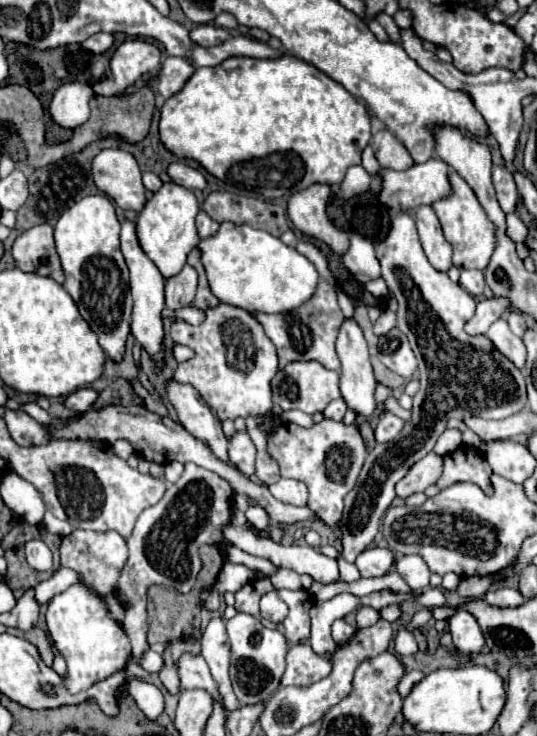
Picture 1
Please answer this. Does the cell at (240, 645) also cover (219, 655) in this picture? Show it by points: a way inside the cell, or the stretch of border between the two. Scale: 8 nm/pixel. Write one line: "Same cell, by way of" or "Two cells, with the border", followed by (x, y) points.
Two cells, with the border (226, 622), (226, 632), (230, 641), (230, 678), (232, 681), (232, 686), (236, 698), (241, 702), (242, 706)

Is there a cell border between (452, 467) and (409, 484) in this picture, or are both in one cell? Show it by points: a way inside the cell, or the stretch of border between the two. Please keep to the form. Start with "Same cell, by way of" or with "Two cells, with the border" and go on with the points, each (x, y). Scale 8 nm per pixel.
Two cells, with the border (424, 492), (428, 487), (435, 484), (437, 482), (437, 479), (439, 479), (439, 477), (441, 476), (443, 470), (442, 457)

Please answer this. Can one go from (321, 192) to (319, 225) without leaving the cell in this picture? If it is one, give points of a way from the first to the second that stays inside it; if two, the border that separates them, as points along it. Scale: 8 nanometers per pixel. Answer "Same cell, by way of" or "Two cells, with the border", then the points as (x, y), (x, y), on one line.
Same cell, by way of (320, 208)

